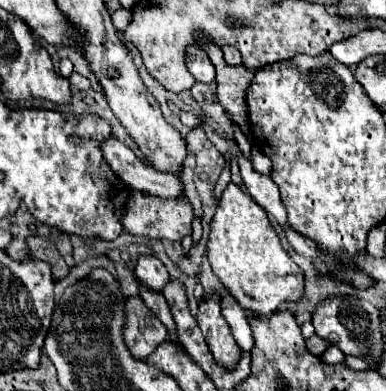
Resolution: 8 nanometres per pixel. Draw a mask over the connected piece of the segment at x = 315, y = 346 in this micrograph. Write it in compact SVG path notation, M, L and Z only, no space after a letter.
M317 336L307 338L305 344L307 344L307 350L309 350L311 354L315 354L315 356L321 356L321 354L325 352L325 348L329 346L329 342L325 342L323 338L317 338Z

